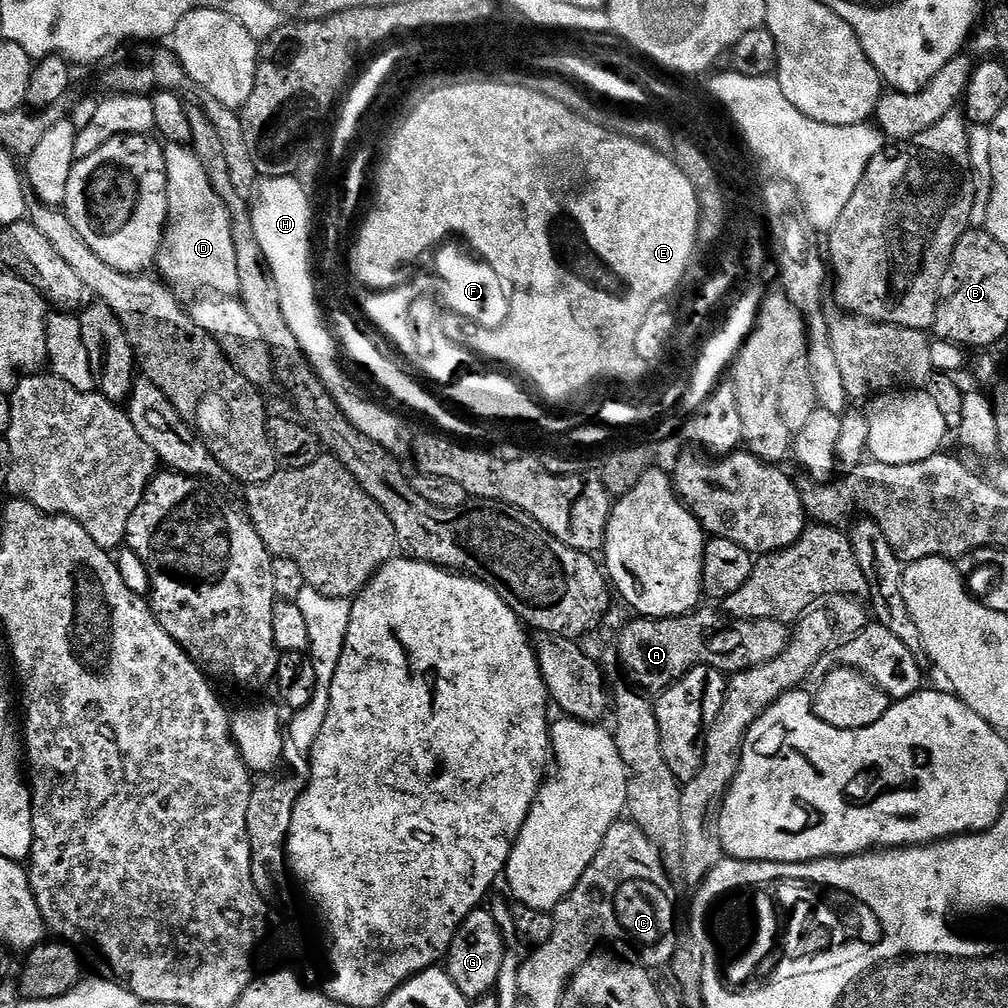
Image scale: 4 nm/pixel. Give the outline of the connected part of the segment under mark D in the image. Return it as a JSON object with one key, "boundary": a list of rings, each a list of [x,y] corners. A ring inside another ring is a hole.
{"boundary":[[[165,143],[163,145],[166,158],[166,198],[168,199],[168,223],[164,225],[164,237],[156,255],[154,265],[159,279],[177,293],[215,290],[222,296],[236,296],[239,290],[237,251],[231,234],[231,218],[223,205],[222,199],[214,192],[210,180],[206,176],[205,167],[198,160],[188,144]]]}

